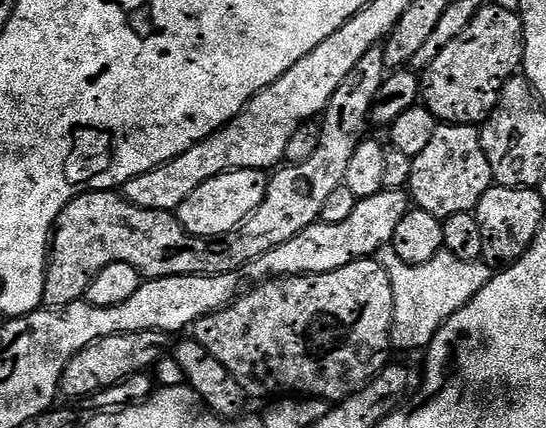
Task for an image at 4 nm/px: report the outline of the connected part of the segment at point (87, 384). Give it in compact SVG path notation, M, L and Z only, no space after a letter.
M141 331L97 339L97 343L89 343L89 347L81 347L81 351L77 351L73 359L69 359L59 380L59 392L64 398L67 396L89 399L94 393L105 391L105 387L113 387L133 375L148 372L165 356L168 349L168 334L161 332Z

